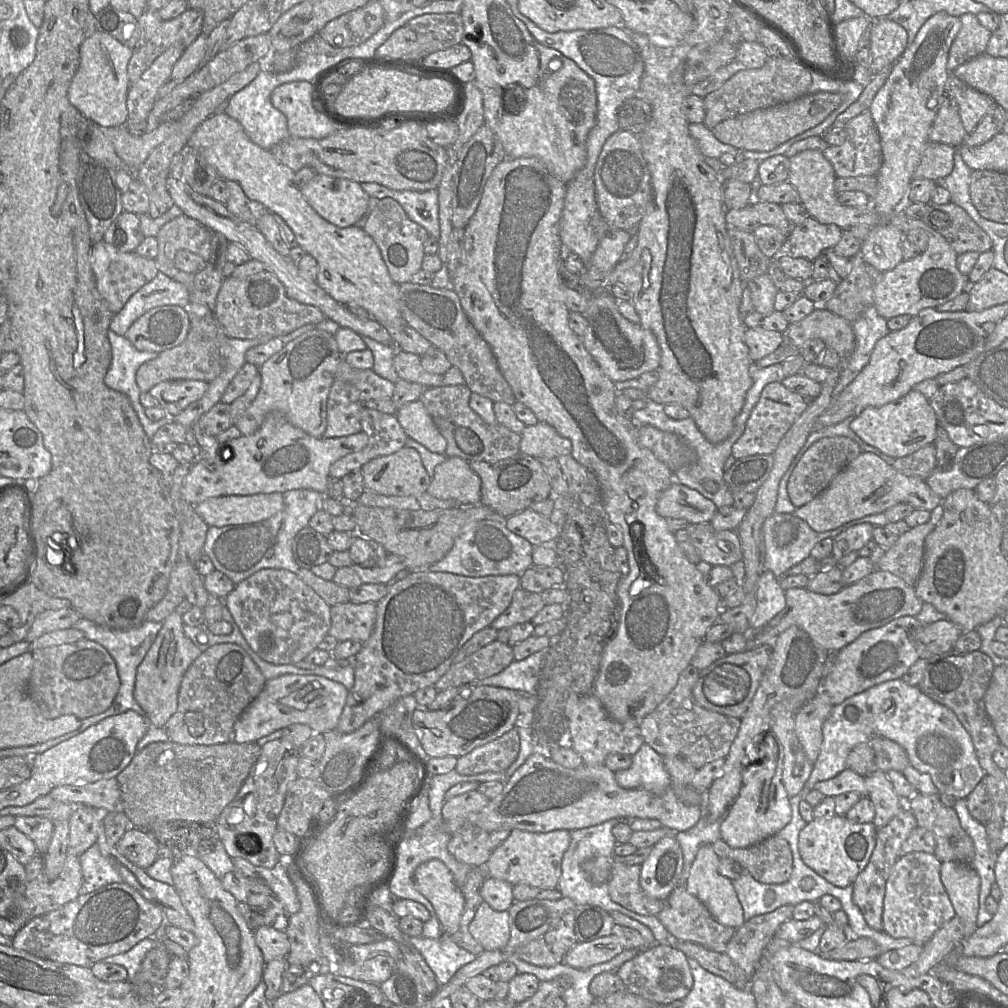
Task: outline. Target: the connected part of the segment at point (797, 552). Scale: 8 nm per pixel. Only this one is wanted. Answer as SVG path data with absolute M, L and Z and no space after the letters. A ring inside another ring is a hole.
M775 512L765 520L763 527L762 527L764 569L771 571L777 578L782 577L786 574L786 572L790 568L798 565L803 560L810 557L811 550L819 541L826 539L826 538L833 539L839 533L846 530L847 528L854 526L854 525L862 524L862 523L869 523L869 524L872 524L873 526L881 526L884 528L890 522L887 520L887 518L883 512L883 513L872 514L872 515L868 515L868 516L862 517L862 518L858 518L858 519L849 521L834 530L830 530L830 531L826 531L826 532L818 532L818 531L812 530L810 528L810 526L805 521L801 520L800 518L797 518L797 517L795 517L791 514L788 514L788 513L779 514L779 513ZM789 519L791 519L797 523L797 527L798 527L797 536L788 545L780 546L780 545L778 545L778 543L775 539L775 532L774 532L775 527L779 522L781 522L783 520L789 520Z

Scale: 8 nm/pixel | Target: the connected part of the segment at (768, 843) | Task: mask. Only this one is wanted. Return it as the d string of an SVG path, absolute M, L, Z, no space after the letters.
M777 835L746 847L731 848L722 839L712 845L719 858L730 858L740 864L758 882L783 884L791 876L793 856L788 842Z

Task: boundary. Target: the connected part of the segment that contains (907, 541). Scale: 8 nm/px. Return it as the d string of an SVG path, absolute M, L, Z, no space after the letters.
M940 504L931 511L928 522L900 535L895 544L885 551L876 570L891 572L908 585L914 586L923 568L925 538L938 525L942 515L943 506Z

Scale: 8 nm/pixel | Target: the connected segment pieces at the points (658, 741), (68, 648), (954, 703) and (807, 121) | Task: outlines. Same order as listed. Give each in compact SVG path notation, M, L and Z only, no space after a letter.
M687 666L681 672L674 689L638 726L645 743L662 757L677 756L696 768L725 759L740 727L740 719L707 710L695 701L693 688L699 673L694 666Z
M84 637L75 643L40 648L31 653L33 668L28 692L45 718L74 715L82 720L104 712L113 703L120 687L117 666L98 642Z
M980 650L966 654L954 651L927 659L927 668L920 690L934 701L951 709L971 737L975 753L981 768L986 775L995 778L995 804L990 819L985 824L988 844L991 851L997 854L1000 849L1000 832L1004 825L1005 794L1007 780L1005 773L993 761L992 756L999 747L999 738L985 710L984 697L989 687L995 665L992 659Z
M838 92L807 93L789 102L725 119L711 130L714 136L724 144L738 149L766 152L820 124L841 102L842 95Z

